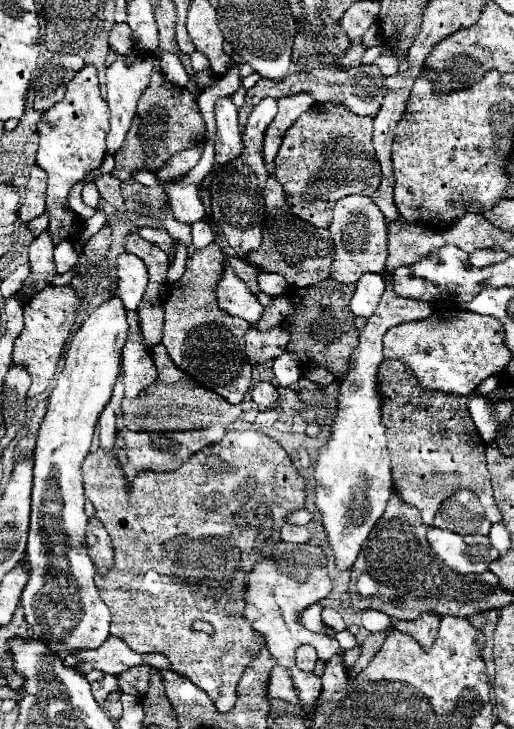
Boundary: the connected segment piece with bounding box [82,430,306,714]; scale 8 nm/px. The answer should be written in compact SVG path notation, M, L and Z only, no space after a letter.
M228 430L226 436L212 446L206 446L204 450L196 452L194 456L188 458L188 462L184 462L178 470L174 472L152 472L152 470L142 470L136 480L132 480L130 486L124 486L124 476L122 476L122 466L118 462L118 454L116 450L108 452L108 450L96 450L90 452L84 462L82 462L82 476L84 476L84 494L86 498L94 504L96 508L96 516L100 518L100 522L104 524L104 528L108 530L110 538L112 538L112 548L114 548L114 564L108 570L108 574L100 576L96 572L96 586L100 592L100 598L104 600L104 604L110 608L112 612L112 624L110 624L110 634L120 636L130 650L134 650L136 654L164 654L170 660L170 670L188 678L192 684L196 684L198 688L202 688L214 702L218 712L228 712L232 710L234 702L236 702L236 684L240 680L240 674L244 672L244 668L248 666L248 662L252 660L252 654L256 650L260 650L262 646L262 638L256 630L252 630L252 626L242 618L242 610L244 610L244 600L242 600L242 590L244 590L244 578L250 572L250 568L272 556L274 544L280 540L280 526L284 524L284 518L294 512L304 508L304 478L300 476L300 472L292 466L290 456L286 454L286 450L274 442L270 436L256 432L256 430Z

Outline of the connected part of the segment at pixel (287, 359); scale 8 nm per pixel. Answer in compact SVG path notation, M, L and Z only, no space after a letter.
M284 352L282 356L278 356L272 364L272 372L278 380L280 386L290 386L294 382L298 382L298 378L302 376L302 370L300 370L300 362L294 354L290 352Z

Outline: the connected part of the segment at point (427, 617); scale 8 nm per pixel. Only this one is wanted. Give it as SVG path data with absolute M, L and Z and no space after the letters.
M426 612L416 620L394 620L394 626L400 632L416 638L416 642L422 646L422 650L430 650L434 638L436 638L436 632L438 632L438 624L440 624L440 618L434 612L432 614Z

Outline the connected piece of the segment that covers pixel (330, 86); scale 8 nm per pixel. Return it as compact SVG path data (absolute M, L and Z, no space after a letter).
M354 66L354 68L338 68L338 70L310 70L310 72L292 72L288 74L284 80L274 82L268 78L262 78L254 88L250 88L246 92L246 102L240 108L240 124L244 124L252 112L252 108L264 98L264 96L272 96L272 98L280 98L280 96L290 96L290 94L298 94L298 92L310 92L316 102L344 102L344 106L348 106L352 112L360 114L360 116L372 116L380 110L382 106L382 98L386 94L386 86L384 86L384 76L380 72L378 66Z

